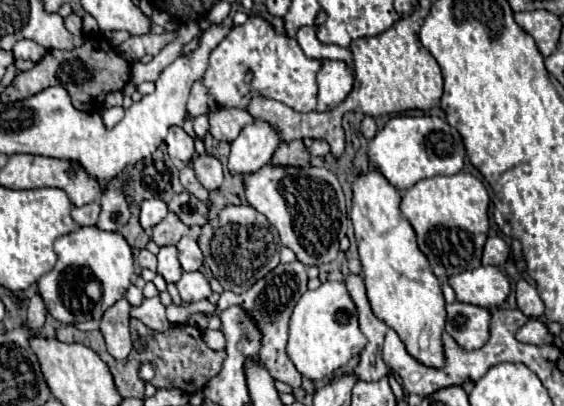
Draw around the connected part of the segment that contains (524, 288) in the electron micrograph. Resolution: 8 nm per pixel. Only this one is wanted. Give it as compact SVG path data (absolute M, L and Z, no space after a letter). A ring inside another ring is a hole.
M523 278L517 282L515 288L517 294L517 308L527 316L527 318L541 318L543 316L543 300L539 298L539 292L535 290L535 286L527 284Z

